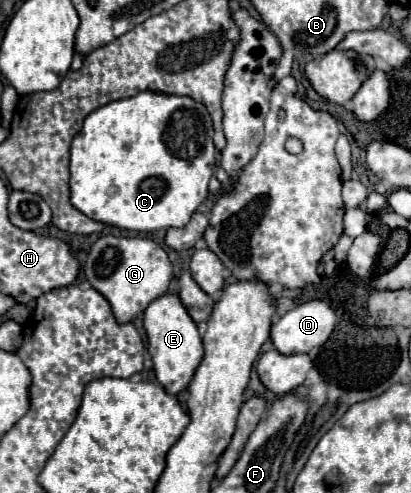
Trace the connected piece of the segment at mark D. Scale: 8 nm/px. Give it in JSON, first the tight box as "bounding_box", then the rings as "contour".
{"bounding_box":[271,299,337,353],"contour":[[[311,299],[287,311],[271,325],[271,341],[281,353],[309,353],[327,341],[335,321],[337,315],[331,305]]]}

